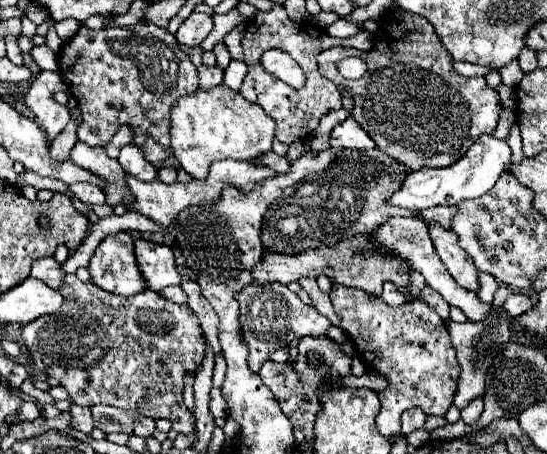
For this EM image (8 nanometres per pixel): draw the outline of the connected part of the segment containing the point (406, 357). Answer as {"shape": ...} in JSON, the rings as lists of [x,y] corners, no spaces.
{"shape":[[[332,280],[330,300],[334,304],[334,310],[340,318],[340,328],[350,336],[356,356],[366,364],[368,372],[374,372],[386,380],[384,390],[376,390],[380,398],[380,414],[376,416],[378,432],[384,438],[390,438],[394,434],[400,434],[400,414],[408,408],[422,408],[426,414],[444,416],[454,400],[454,388],[458,384],[460,376],[460,364],[456,360],[456,352],[448,334],[448,328],[444,320],[432,310],[422,298],[414,298],[410,302],[404,302],[402,306],[388,306],[380,296],[372,296],[360,288],[350,288],[344,284],[336,284]]]}

